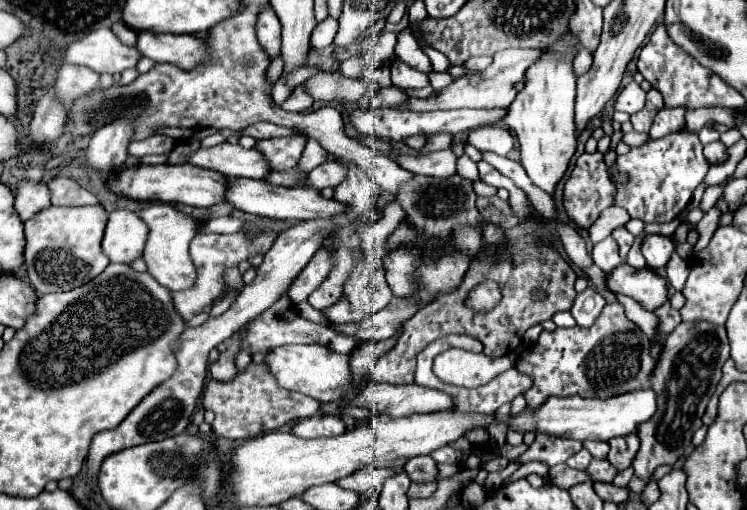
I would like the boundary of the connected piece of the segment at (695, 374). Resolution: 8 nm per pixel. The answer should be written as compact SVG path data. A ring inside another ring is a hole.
M681 323L663 345L661 357L649 377L651 389L657 395L655 415L641 423L637 435L641 439L641 447L633 459L635 475L641 479L651 477L655 467L663 463L677 463L687 447L691 445L693 433L701 427L701 417L705 407L721 379L721 367L729 359L729 343L725 327L715 327L713 323L699 323L699 327L691 327ZM671 429L687 429L671 431Z

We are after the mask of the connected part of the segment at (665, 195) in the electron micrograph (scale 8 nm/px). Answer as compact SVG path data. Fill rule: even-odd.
M683 129L661 139L647 139L639 147L631 147L629 153L617 157L617 169L629 173L631 181L617 187L615 205L627 209L631 217L645 223L667 223L687 207L695 187L709 171L709 161L703 157L703 145L697 133Z

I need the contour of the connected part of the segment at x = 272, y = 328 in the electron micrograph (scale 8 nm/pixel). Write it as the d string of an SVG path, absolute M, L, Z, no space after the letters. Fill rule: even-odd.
M283 295L275 305L271 305L267 311L263 311L261 317L257 317L255 321L249 323L247 335L241 343L241 349L249 351L249 353L271 351L271 349L275 349L279 345L285 345L285 343L319 343L319 345L325 345L325 347L333 349L335 353L347 353L347 355L361 345L361 341L357 337L339 333L339 331L335 331L327 325L319 325L319 323L313 323L313 321L307 321L307 319L299 317L291 299L287 295Z

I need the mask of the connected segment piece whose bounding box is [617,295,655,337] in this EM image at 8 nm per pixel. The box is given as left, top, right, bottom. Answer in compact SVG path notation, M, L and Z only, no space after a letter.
M617 295L617 301L625 307L625 315L627 315L633 323L637 323L645 335L651 337L651 331L655 331L655 315L651 315L651 311L643 309L643 307L641 307L635 299L631 299L631 297Z

